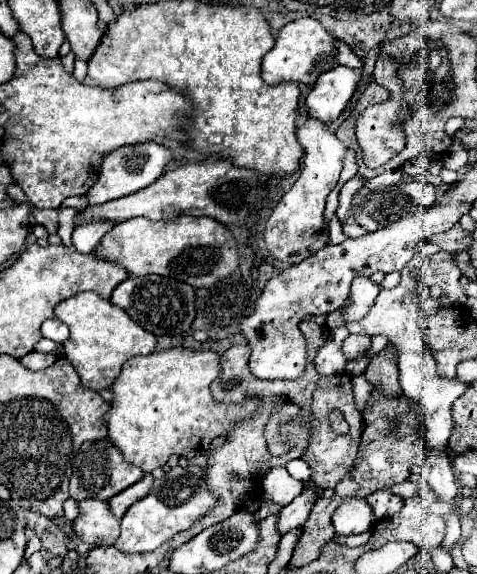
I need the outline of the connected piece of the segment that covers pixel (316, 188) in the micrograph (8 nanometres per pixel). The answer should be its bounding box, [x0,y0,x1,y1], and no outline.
[264,116,348,264]

